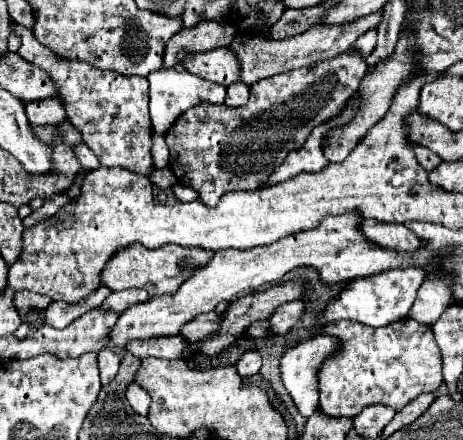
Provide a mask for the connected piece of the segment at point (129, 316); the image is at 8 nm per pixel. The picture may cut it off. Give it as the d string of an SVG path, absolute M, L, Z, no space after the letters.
M327 216L319 228L313 228L311 232L297 232L295 236L287 236L283 240L277 240L275 244L249 248L249 250L219 250L215 252L213 260L199 268L191 278L187 278L181 288L171 296L153 296L143 304L135 304L121 312L119 320L115 322L113 330L109 332L107 342L111 348L125 348L133 340L149 340L159 336L175 336L181 332L181 328L197 318L199 314L207 314L215 310L215 306L223 300L235 300L239 294L257 290L269 282L279 282L283 276L297 268L297 266L313 266L321 272L323 282L335 284L341 280L351 278L365 278L383 270L407 266L407 264L419 264L427 266L429 272L433 272L437 266L433 266L433 252L427 248L415 250L415 252L391 252L383 250L369 240L363 240L363 234L359 232L359 216Z

